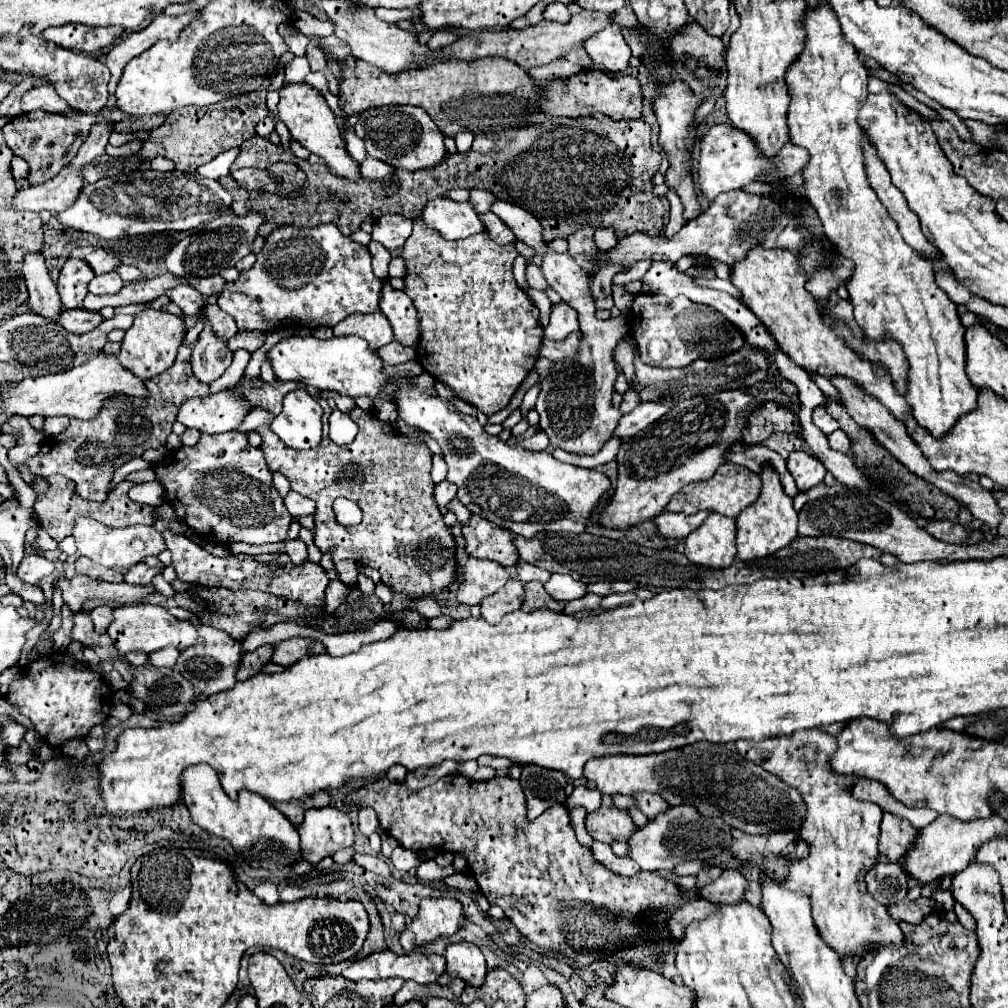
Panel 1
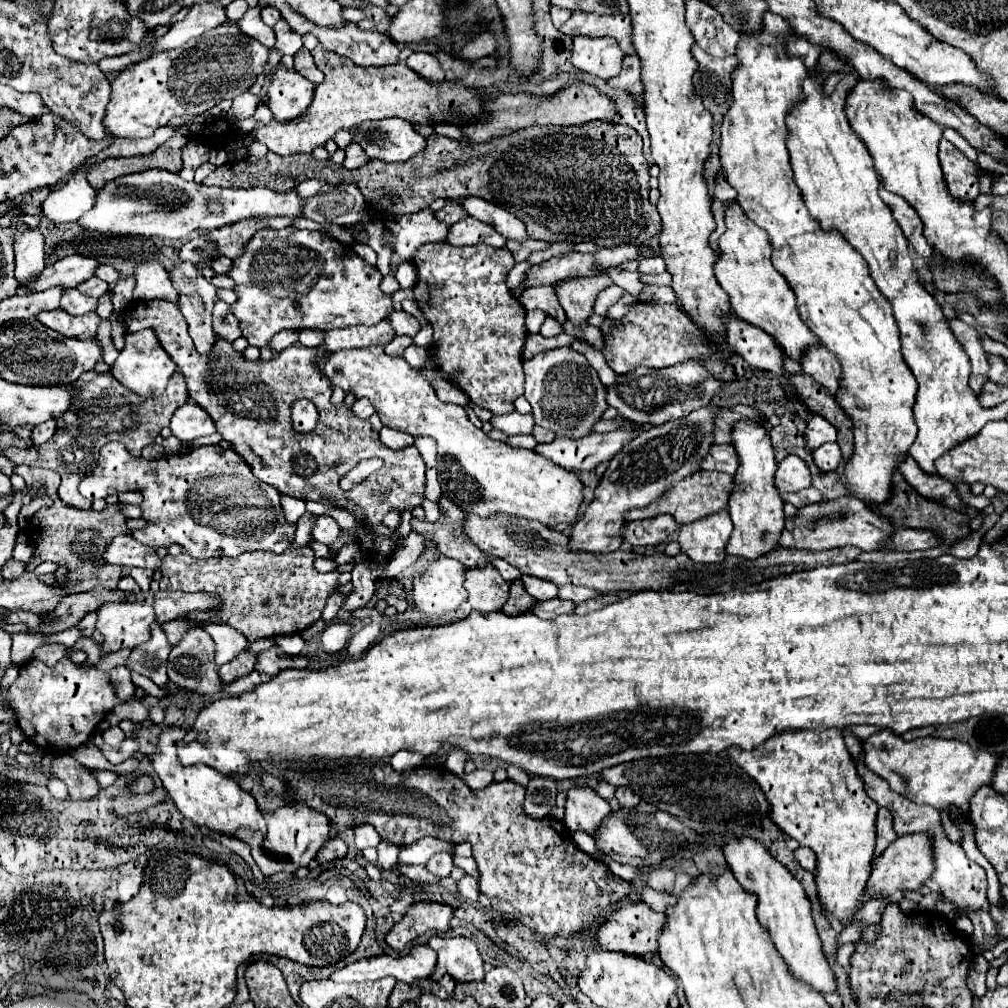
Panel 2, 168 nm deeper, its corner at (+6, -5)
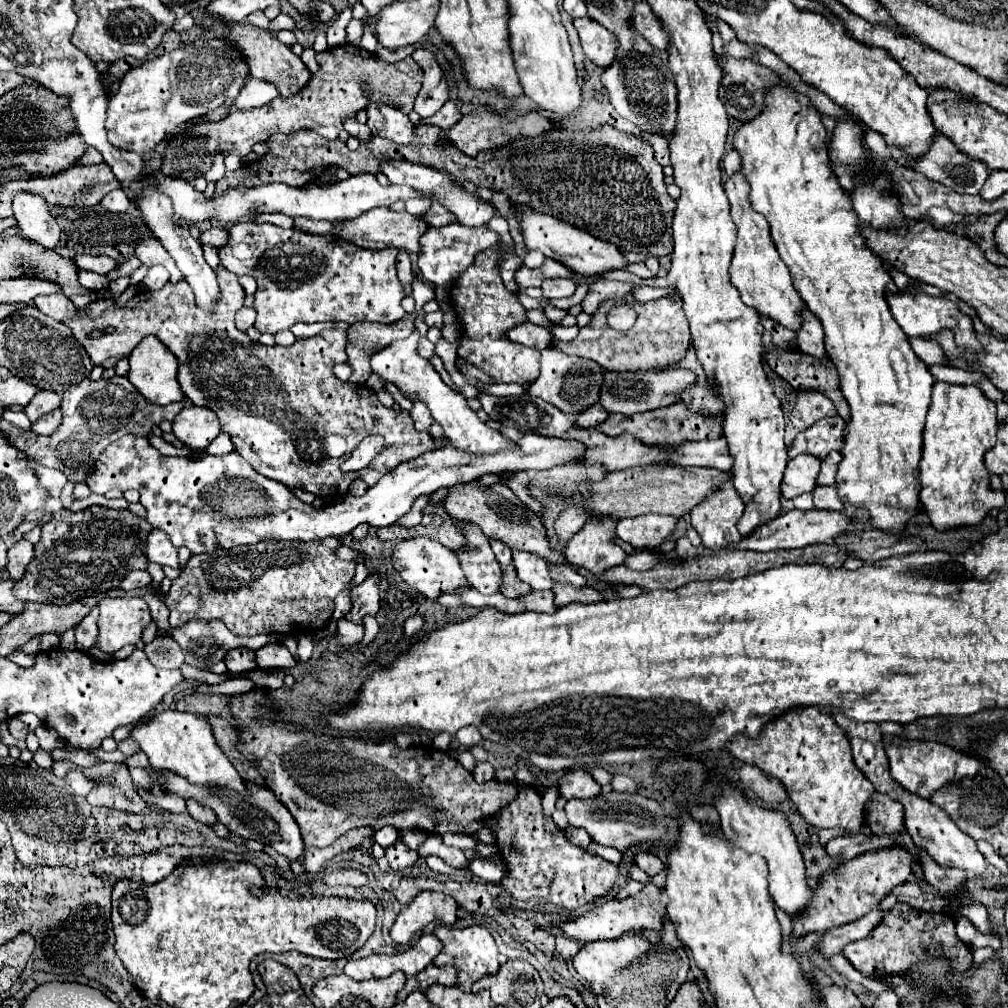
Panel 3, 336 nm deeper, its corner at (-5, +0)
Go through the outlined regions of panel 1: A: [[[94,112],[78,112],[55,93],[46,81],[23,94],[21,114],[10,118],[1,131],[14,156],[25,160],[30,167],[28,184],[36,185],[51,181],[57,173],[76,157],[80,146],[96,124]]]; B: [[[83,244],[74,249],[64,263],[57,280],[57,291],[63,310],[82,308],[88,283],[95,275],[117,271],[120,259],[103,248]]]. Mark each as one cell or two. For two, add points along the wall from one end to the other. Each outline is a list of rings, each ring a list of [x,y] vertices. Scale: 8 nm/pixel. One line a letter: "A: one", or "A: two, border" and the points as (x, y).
A: two, border (74, 111), (54, 113), (44, 109), (36, 109), (30, 112), (21, 112)
B: two, border (69, 258), (79, 257), (95, 274)

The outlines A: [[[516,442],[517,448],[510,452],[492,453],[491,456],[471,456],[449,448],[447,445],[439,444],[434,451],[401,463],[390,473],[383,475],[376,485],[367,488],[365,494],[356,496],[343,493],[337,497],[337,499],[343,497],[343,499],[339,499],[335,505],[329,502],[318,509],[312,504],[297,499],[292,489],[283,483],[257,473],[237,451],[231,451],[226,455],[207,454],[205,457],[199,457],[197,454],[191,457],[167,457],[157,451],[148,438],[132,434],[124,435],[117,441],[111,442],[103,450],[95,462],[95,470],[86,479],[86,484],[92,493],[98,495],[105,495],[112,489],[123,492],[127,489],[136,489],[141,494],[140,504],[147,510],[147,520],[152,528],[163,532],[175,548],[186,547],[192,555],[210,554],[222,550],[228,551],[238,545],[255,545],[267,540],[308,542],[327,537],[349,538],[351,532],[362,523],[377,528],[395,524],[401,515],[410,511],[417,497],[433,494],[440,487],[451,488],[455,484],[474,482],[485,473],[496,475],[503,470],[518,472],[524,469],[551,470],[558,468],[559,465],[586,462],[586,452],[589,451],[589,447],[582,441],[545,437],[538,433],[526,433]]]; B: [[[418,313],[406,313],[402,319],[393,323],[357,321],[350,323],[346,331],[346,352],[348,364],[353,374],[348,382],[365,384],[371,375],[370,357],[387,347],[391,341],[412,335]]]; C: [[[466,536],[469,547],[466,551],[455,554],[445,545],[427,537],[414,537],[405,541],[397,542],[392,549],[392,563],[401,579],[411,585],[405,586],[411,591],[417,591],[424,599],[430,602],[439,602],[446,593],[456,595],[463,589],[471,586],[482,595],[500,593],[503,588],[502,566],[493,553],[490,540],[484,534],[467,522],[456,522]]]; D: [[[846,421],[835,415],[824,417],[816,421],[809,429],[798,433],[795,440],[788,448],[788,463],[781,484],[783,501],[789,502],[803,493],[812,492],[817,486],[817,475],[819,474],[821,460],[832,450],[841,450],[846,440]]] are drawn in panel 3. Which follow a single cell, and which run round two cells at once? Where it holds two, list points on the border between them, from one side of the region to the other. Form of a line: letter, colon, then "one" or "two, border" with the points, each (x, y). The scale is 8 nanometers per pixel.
A: one
B: one
C: two, border (458, 554), (460, 567), (470, 585)
D: two, border (789, 459), (796, 454), (808, 453), (814, 454), (820, 460)

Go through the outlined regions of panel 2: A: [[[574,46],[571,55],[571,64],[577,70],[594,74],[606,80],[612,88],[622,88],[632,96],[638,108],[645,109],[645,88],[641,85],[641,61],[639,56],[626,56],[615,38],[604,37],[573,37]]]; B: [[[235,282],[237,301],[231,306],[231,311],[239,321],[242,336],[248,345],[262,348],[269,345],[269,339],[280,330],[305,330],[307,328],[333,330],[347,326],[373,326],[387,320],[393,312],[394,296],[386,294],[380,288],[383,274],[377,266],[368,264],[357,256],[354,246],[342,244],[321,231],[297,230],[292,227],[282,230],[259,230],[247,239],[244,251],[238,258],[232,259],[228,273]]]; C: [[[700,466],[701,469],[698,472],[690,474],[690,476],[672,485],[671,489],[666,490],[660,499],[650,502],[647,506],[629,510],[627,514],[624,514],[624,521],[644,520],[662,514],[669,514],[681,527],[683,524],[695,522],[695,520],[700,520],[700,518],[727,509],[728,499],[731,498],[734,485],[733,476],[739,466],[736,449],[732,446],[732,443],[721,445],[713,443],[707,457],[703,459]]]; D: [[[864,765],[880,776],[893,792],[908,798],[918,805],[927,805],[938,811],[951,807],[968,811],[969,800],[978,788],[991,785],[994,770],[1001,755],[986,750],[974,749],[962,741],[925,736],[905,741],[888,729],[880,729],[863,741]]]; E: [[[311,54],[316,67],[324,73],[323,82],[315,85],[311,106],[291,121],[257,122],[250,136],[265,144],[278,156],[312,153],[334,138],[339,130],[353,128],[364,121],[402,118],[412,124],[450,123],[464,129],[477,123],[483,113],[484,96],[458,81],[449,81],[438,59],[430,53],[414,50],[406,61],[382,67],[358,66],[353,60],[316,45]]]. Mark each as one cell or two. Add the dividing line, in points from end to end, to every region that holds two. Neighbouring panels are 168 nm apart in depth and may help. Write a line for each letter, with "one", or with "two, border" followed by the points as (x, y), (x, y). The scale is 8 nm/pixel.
A: two, border (626, 56), (621, 61), (619, 71), (606, 80)
B: one
C: two, border (701, 469), (724, 471), (732, 477)
D: one
E: two, border (404, 62), (417, 73), (434, 83), (438, 83), (445, 78)

